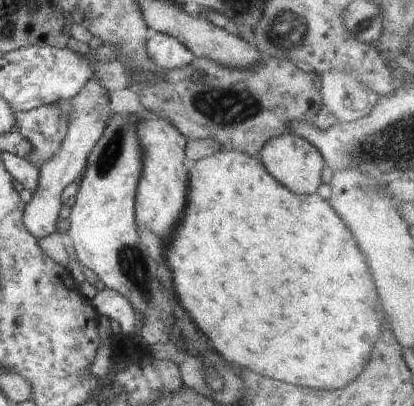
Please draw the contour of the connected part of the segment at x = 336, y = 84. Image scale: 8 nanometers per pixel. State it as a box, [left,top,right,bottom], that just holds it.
[320,72,379,122]

